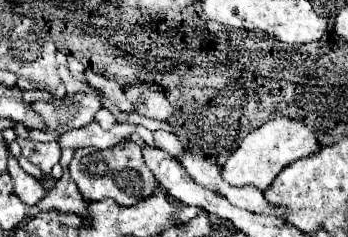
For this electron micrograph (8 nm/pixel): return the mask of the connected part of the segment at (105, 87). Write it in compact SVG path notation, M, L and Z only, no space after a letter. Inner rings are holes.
M90 70L84 72L84 77L88 79L90 87L102 92L102 94L117 105L120 110L128 113L134 112L134 104L127 100L124 89L118 85L118 83Z

